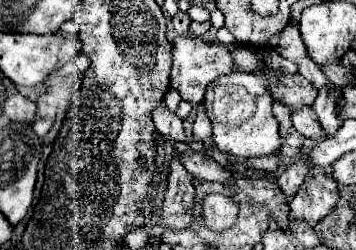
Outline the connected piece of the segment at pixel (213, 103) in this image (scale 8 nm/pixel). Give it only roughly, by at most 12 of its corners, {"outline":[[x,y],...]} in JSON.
{"outline":[[263,76],[209,84],[213,142],[247,160],[279,152]]}

